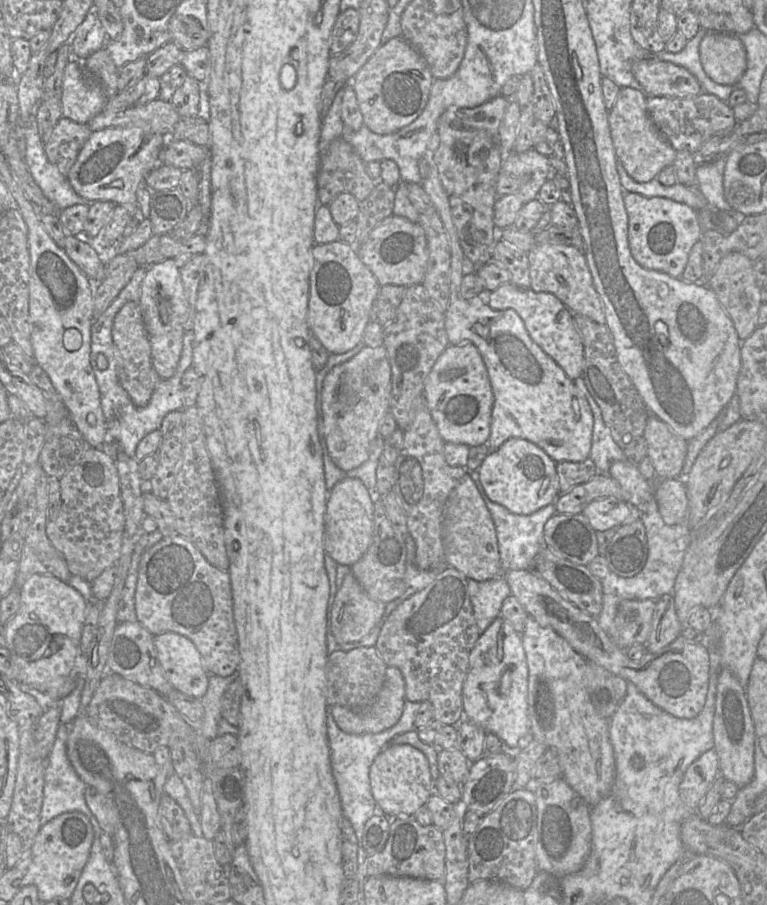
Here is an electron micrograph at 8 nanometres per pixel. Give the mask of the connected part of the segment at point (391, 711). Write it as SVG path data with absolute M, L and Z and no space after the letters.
M388 666L384 684L372 704L366 710L335 705L329 712L337 726L348 734L379 733L400 719L405 697L405 681L399 669Z

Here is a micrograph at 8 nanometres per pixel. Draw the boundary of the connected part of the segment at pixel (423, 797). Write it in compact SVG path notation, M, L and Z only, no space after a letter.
M390 744L385 747L374 759L369 778L377 806L387 817L413 816L435 793L427 757L422 751L409 744Z

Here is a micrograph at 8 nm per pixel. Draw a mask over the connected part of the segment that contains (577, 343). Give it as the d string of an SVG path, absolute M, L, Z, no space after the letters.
M503 284L491 292L488 306L493 310L514 310L523 320L531 339L550 356L571 380L580 378L584 367L584 346L574 314L553 294Z

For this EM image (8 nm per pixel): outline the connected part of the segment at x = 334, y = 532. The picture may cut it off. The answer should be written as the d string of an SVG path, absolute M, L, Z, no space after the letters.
M347 477L329 490L323 544L326 554L338 564L351 567L370 546L374 534L374 499L374 493L358 478Z

